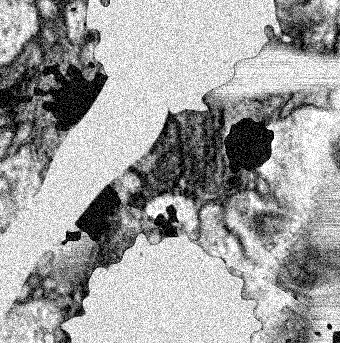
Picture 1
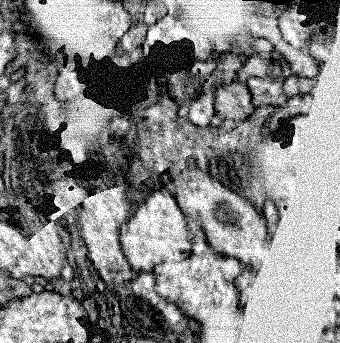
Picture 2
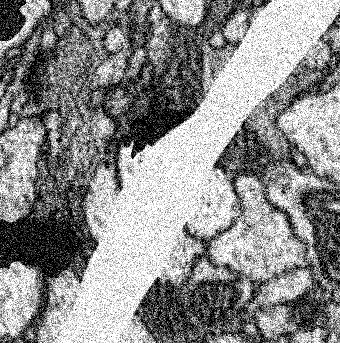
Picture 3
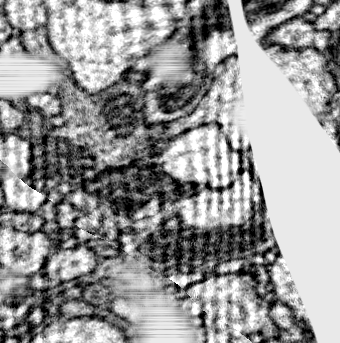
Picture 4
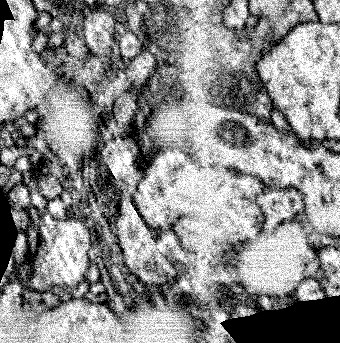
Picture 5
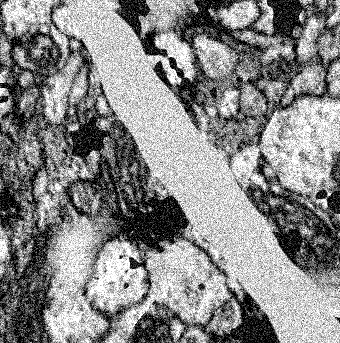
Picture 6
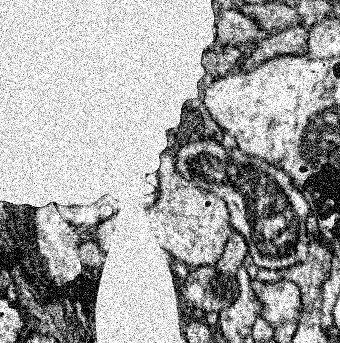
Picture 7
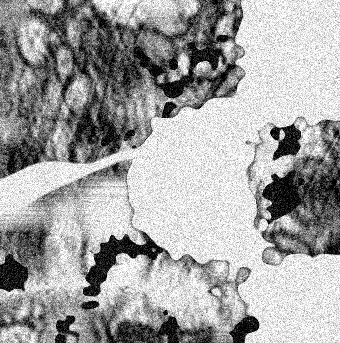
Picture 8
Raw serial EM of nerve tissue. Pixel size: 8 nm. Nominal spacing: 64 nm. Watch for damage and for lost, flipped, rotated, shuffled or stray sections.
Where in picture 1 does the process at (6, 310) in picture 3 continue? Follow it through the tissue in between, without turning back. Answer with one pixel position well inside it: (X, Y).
(21, 340)

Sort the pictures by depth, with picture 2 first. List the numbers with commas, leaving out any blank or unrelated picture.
2, 5, 8, 4, 7, 6, 1, 3

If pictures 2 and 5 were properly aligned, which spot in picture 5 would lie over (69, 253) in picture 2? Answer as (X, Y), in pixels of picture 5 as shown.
(100, 259)

